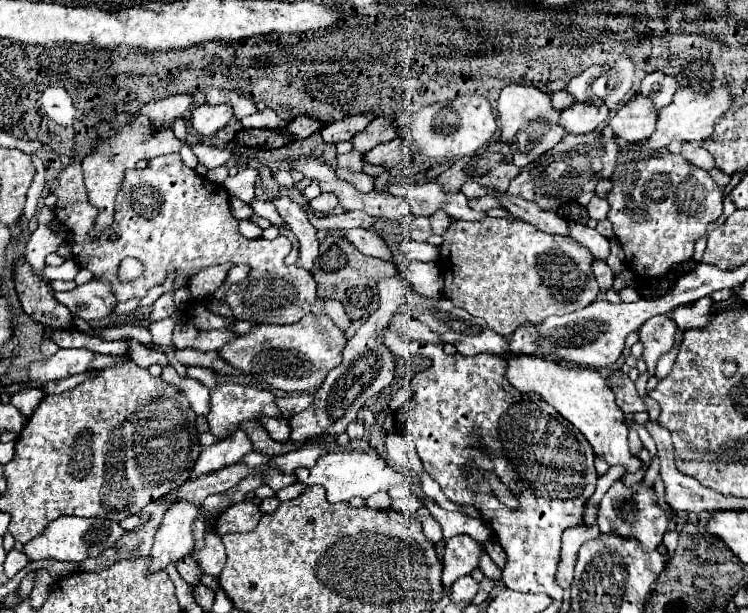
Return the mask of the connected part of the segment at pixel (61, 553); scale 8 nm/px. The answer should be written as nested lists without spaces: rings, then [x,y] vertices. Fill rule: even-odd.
[[[61,516],[55,518],[45,534],[31,540],[27,546],[27,554],[31,560],[41,558],[55,558],[55,560],[67,560],[67,562],[81,562],[85,558],[95,558],[103,550],[111,548],[125,530],[119,526],[119,522],[107,520],[107,518],[79,518],[79,516]]]

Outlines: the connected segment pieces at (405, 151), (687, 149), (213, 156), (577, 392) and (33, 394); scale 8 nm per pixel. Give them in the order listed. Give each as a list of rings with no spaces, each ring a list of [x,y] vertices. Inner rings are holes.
[[[393,138],[391,142],[387,144],[379,144],[375,146],[371,152],[367,152],[363,156],[363,162],[365,164],[373,164],[373,166],[383,166],[385,170],[391,170],[393,166],[397,164],[407,164],[411,162],[413,156],[409,152],[409,148],[399,140],[399,138]]]
[[[687,142],[687,144],[683,144],[681,156],[683,156],[687,162],[691,162],[691,164],[703,168],[703,170],[711,170],[711,168],[715,166],[711,154],[709,154],[707,150],[703,150],[697,142]]]
[[[191,142],[189,146],[191,146],[191,150],[195,152],[195,156],[199,158],[199,162],[201,162],[205,168],[223,166],[223,164],[231,158],[231,152],[229,152],[229,150],[211,148],[211,146],[205,146],[205,144],[199,144],[199,142]]]
[[[511,356],[507,368],[507,380],[523,392],[541,394],[565,420],[569,420],[595,450],[595,456],[605,460],[609,466],[623,466],[627,472],[643,470],[643,462],[639,456],[631,454],[629,448],[629,428],[625,422],[623,410],[613,402],[613,390],[607,386],[605,378],[597,370],[589,368],[563,368],[549,358],[539,356]]]
[[[23,388],[23,390],[17,392],[15,396],[11,396],[11,404],[13,404],[15,408],[19,408],[21,412],[25,412],[25,414],[31,416],[43,396],[45,396],[45,394],[43,394],[43,390],[39,390],[39,388]]]

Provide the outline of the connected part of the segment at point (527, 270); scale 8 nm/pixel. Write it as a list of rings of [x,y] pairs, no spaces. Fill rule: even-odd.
[[[485,218],[483,222],[457,220],[443,234],[443,246],[439,256],[439,268],[445,278],[445,296],[457,306],[465,308],[469,314],[479,316],[487,326],[503,336],[509,336],[525,322],[543,322],[549,316],[563,316],[593,304],[599,296],[599,286],[595,282],[591,264],[591,252],[571,238],[559,238],[553,234],[543,234],[535,226],[521,220],[507,218]]]

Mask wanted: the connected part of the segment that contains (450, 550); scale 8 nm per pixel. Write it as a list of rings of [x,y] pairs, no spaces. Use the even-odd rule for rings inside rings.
[[[457,534],[447,540],[443,554],[443,584],[451,586],[459,576],[471,574],[477,568],[477,558],[485,552],[485,546],[473,540],[469,534]]]

